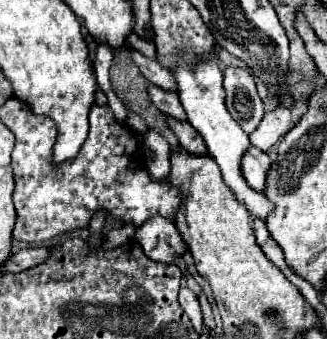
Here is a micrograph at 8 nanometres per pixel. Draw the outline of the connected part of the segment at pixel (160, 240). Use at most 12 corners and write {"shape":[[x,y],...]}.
{"shape":[[150,218],[136,230],[148,258],[166,264],[186,250],[168,218]]}

